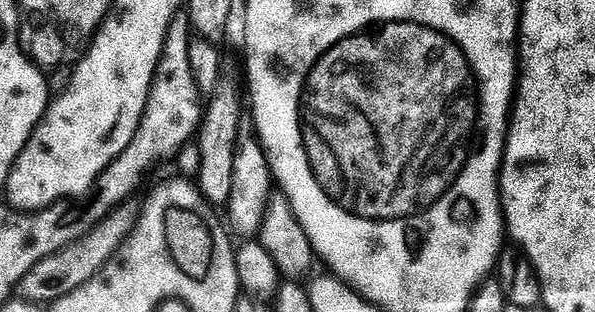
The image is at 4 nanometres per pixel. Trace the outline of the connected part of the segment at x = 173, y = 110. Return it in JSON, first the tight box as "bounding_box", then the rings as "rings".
{"bounding_box":[113,29,203,172],"rings":[[[177,29],[170,30],[165,37],[165,49],[161,52],[161,61],[157,64],[157,73],[153,77],[153,84],[149,90],[149,100],[145,106],[145,112],[141,118],[139,129],[133,140],[127,145],[127,149],[113,163],[117,167],[141,167],[152,172],[164,159],[176,160],[190,142],[189,138],[198,134],[203,122],[203,99],[197,90],[197,82],[191,73],[191,61],[189,60],[190,36],[180,35]]]}

